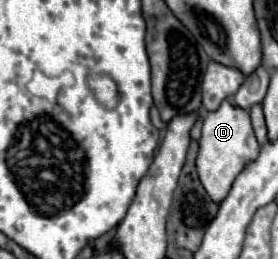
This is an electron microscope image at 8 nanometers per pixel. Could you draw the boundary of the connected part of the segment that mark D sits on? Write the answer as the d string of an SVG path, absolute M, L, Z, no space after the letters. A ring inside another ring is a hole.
M224 100L218 106L218 110L208 112L204 116L196 168L198 168L200 182L204 184L206 192L212 196L212 200L216 200L216 202L224 200L224 196L230 192L238 172L242 172L244 166L258 156L258 152L260 152L260 144L254 136L254 128L250 124L248 110L236 108L230 100Z

